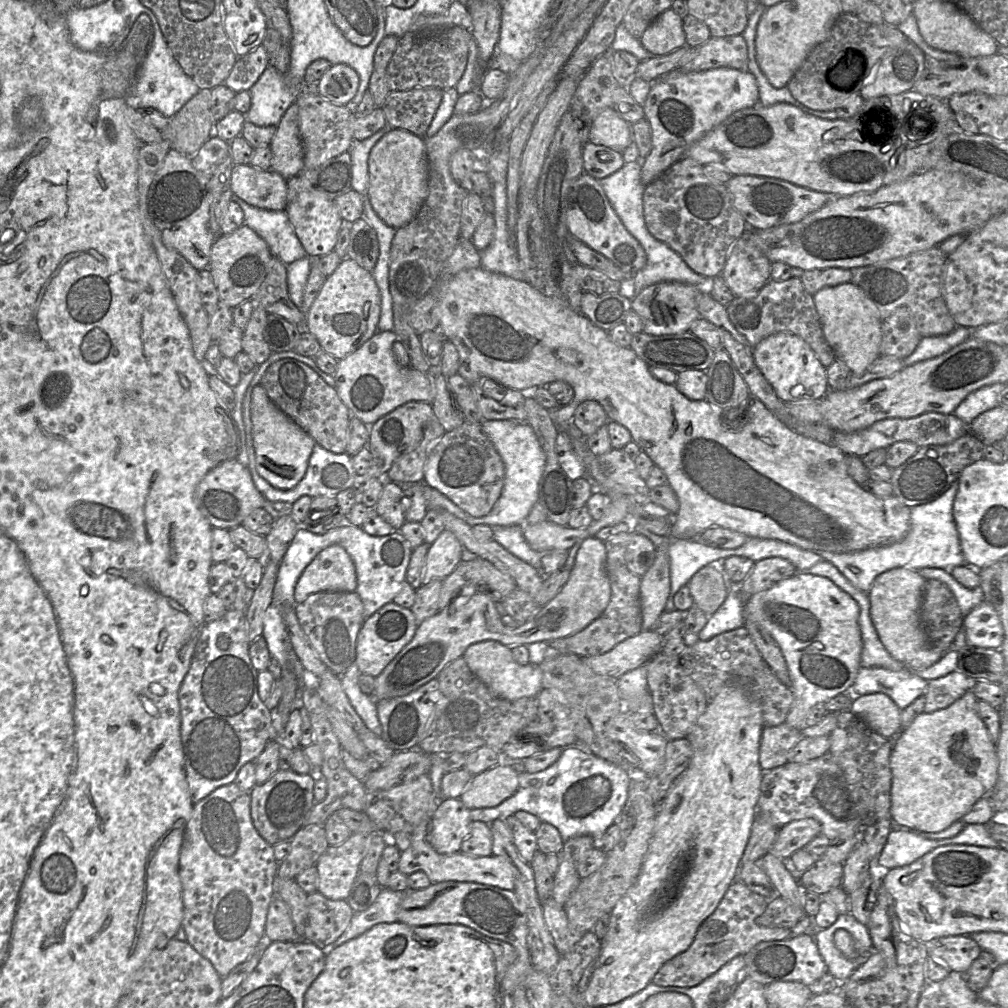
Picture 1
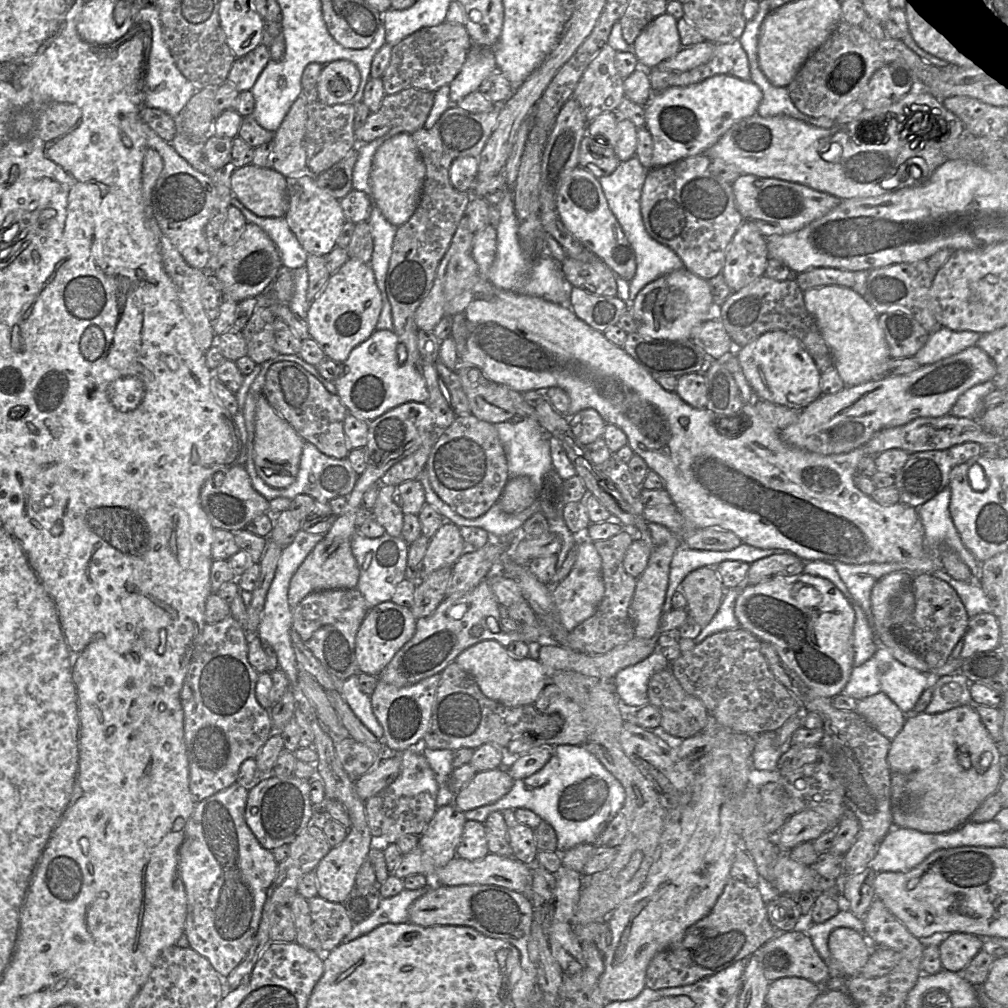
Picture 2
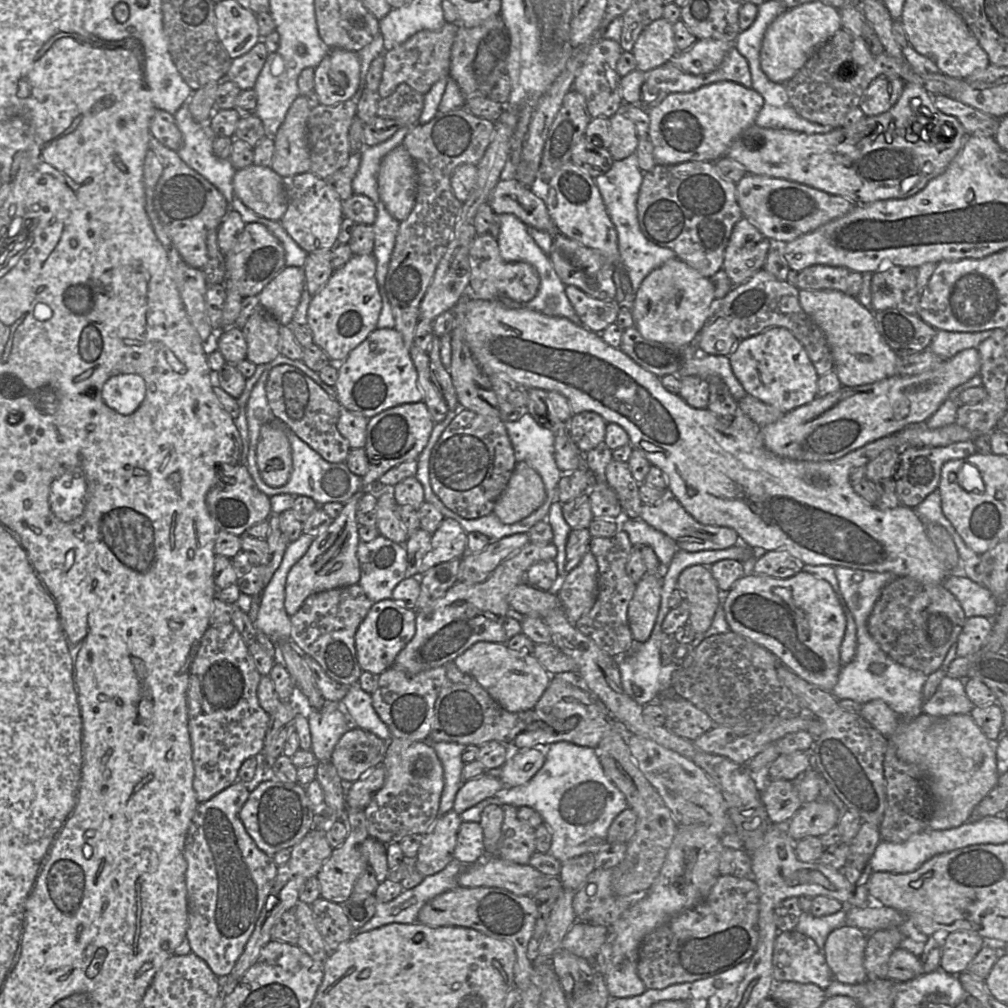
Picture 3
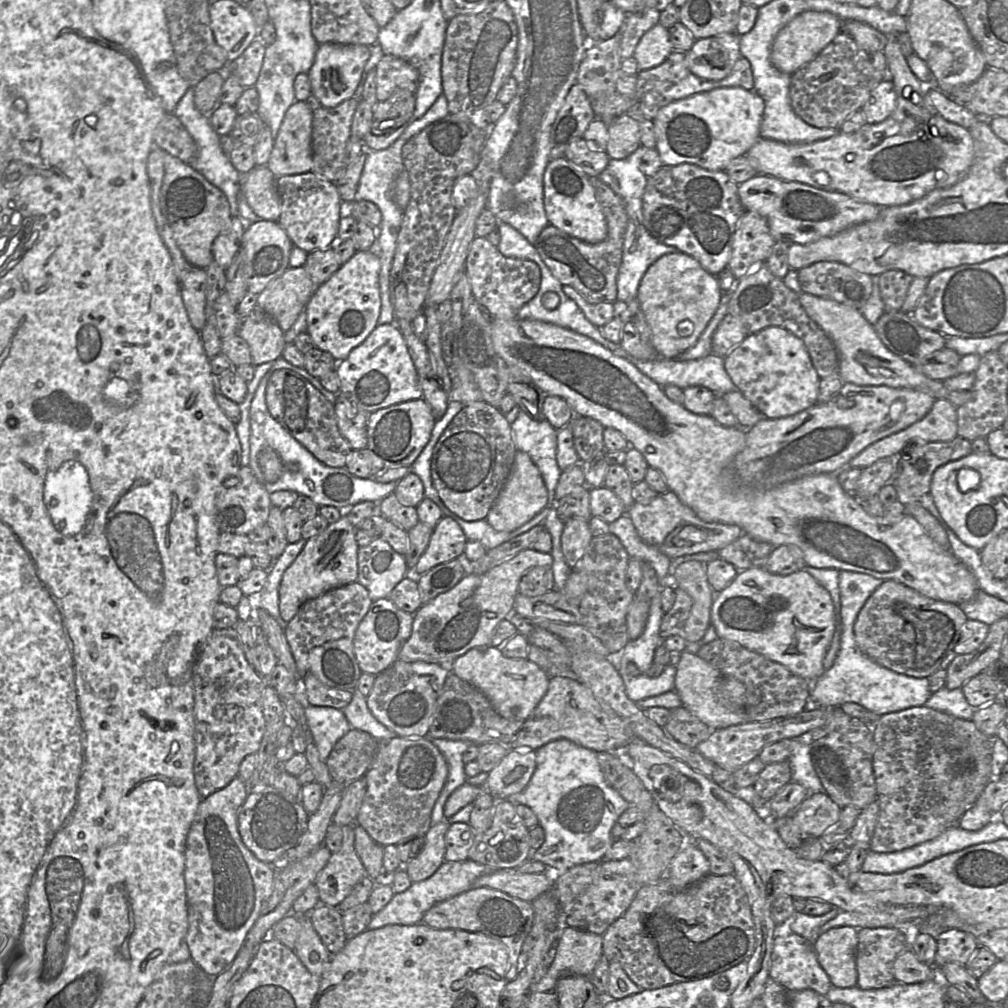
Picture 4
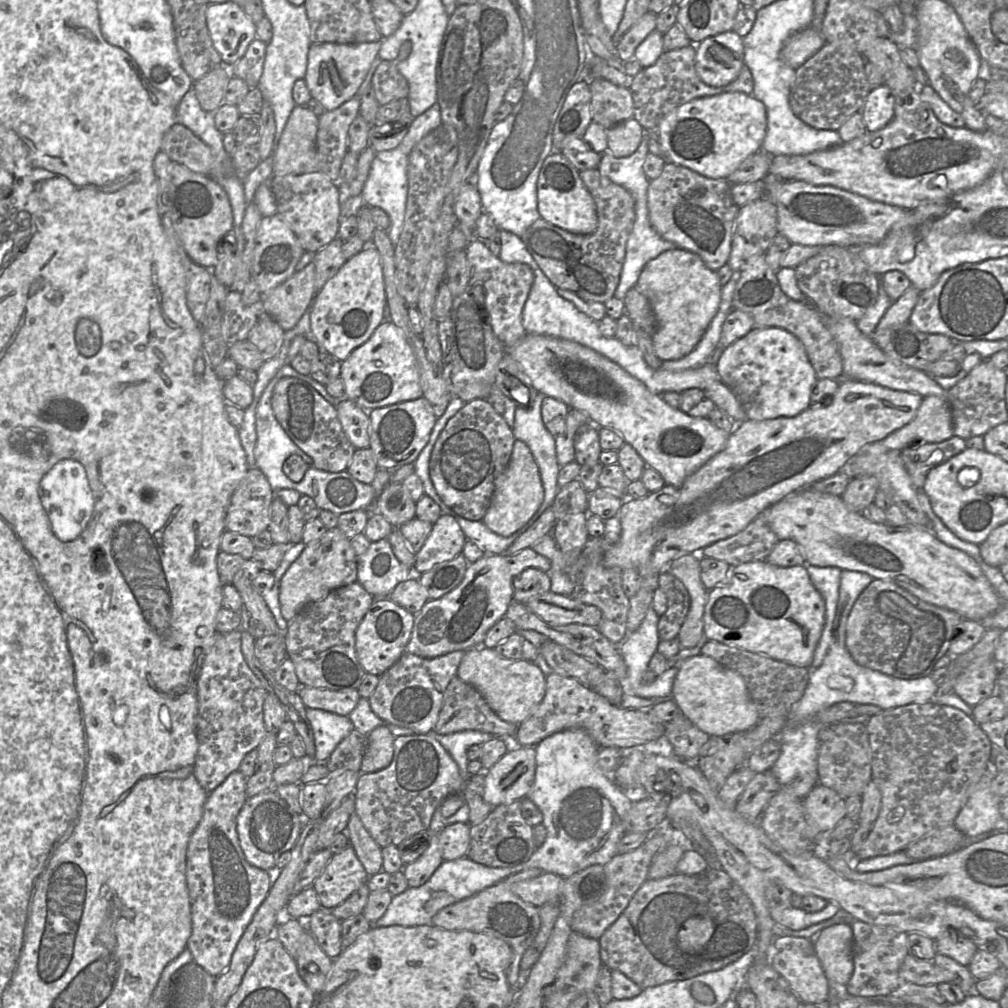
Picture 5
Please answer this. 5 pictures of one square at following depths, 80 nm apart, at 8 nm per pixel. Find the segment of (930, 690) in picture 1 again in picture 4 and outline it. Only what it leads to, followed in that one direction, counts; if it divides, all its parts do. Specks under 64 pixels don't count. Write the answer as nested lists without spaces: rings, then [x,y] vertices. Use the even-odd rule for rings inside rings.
[[[945,686],[931,694],[924,705],[965,720],[972,720],[975,711],[967,702],[961,688],[948,689]]]

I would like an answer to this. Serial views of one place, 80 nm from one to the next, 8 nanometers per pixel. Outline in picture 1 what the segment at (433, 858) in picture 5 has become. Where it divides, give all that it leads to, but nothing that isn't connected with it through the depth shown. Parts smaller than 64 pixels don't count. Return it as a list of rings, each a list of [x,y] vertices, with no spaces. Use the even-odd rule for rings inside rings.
[[[442,799],[432,816],[429,842],[439,854],[460,851],[472,823],[470,810],[460,799]]]

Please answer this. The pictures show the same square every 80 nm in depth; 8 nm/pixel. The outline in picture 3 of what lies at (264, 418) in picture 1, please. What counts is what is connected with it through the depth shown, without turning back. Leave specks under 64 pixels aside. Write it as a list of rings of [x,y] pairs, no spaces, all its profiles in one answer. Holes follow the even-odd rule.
[[[280,419],[264,424],[257,445],[257,463],[263,481],[272,487],[285,485],[293,470],[292,452]]]

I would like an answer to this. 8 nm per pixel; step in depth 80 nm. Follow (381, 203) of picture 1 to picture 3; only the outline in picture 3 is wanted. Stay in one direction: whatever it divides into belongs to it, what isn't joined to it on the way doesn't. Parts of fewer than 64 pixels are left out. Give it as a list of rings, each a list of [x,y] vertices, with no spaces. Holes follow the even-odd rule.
[[[403,144],[392,149],[381,161],[378,191],[386,210],[399,222],[411,213],[416,196],[414,161]]]

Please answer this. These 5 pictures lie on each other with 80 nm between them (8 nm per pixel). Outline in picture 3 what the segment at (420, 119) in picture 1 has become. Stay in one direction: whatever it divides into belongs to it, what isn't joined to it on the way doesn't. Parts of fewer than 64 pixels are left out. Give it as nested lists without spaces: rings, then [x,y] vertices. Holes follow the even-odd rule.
[[[400,84],[390,96],[378,101],[376,115],[396,120],[402,126],[419,124],[424,106],[424,94],[407,84]]]

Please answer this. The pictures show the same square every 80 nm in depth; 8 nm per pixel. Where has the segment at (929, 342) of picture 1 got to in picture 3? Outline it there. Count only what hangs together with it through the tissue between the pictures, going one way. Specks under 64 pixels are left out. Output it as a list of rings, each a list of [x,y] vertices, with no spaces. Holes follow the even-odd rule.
[[[937,330],[927,349],[934,352],[941,359],[949,359],[963,350],[977,348],[981,342],[991,337],[992,334],[992,330],[983,332]]]

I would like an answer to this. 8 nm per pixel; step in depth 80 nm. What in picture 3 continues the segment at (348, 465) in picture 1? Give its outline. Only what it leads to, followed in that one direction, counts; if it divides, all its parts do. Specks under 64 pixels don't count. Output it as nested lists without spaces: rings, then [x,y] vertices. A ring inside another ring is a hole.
[[[283,424],[292,452],[293,470],[288,482],[280,486],[280,494],[309,496],[319,506],[330,502],[345,504],[362,489],[362,477],[352,473],[345,462],[331,463],[301,440],[286,424]]]

